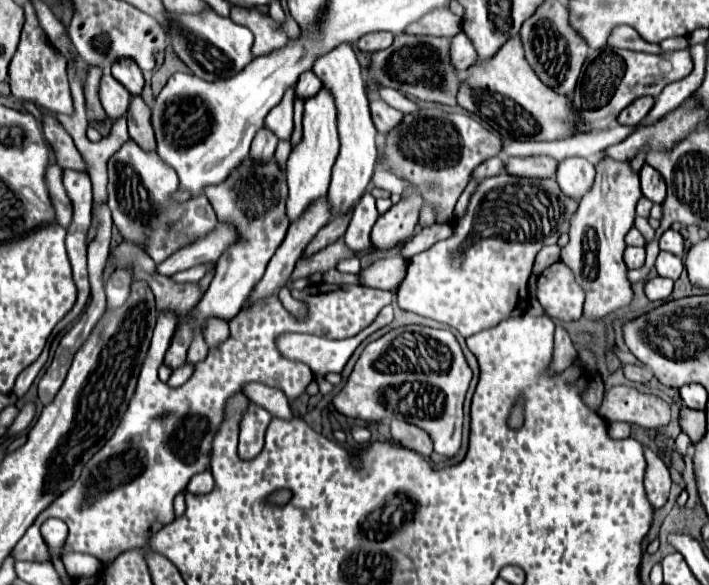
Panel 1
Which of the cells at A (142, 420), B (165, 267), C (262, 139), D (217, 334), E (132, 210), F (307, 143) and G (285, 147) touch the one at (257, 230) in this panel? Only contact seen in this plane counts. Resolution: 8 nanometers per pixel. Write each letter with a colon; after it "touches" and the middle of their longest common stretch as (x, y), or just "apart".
A: touches (167, 347)
B: touches (232, 242)
C: touches (259, 161)
D: touches (216, 317)
E: touches (211, 206)
F: touches (287, 196)
G: touches (278, 164)

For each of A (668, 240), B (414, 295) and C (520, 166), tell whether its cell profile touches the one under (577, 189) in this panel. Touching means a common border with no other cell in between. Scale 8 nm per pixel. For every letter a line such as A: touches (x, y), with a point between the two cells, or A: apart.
A: apart
B: touches (563, 191)
C: touches (555, 169)

